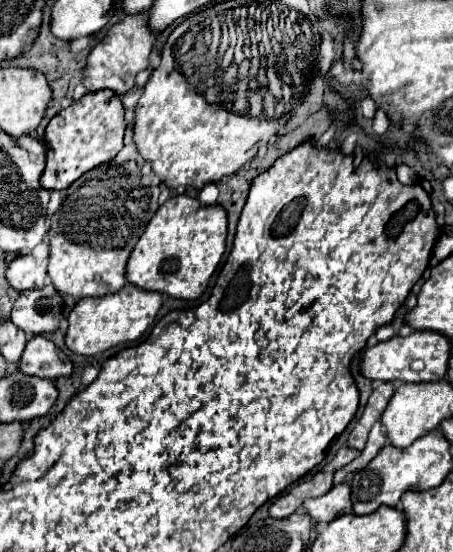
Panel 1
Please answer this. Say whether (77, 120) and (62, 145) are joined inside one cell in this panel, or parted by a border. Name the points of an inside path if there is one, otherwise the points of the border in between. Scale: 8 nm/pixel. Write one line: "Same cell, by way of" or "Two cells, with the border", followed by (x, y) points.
Same cell, by way of (67, 133)

